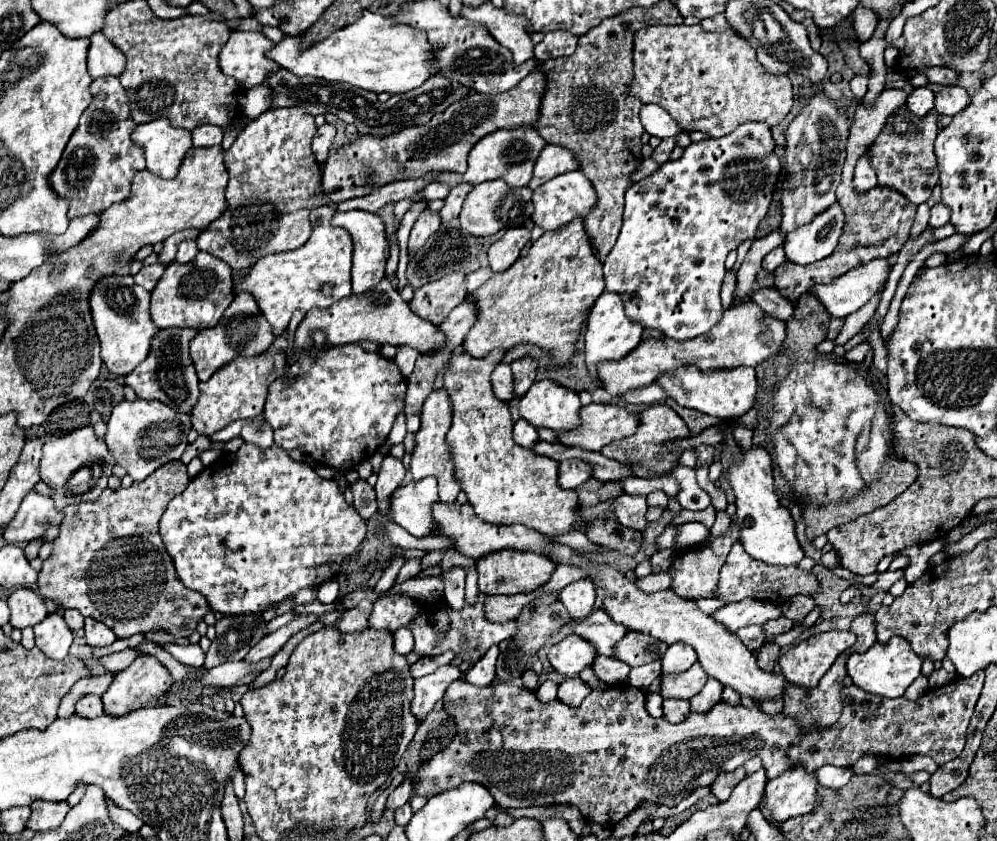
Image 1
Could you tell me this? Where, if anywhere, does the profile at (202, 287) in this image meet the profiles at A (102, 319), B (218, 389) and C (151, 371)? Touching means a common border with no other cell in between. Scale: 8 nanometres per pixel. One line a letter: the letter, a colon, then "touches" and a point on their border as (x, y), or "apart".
A: touches (150, 312)
B: apart
C: touches (179, 328)

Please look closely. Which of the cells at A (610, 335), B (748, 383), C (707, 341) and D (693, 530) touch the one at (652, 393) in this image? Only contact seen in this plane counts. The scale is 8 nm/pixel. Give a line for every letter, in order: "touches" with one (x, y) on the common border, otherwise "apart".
A: apart
B: touches (663, 388)
C: touches (636, 389)
D: apart

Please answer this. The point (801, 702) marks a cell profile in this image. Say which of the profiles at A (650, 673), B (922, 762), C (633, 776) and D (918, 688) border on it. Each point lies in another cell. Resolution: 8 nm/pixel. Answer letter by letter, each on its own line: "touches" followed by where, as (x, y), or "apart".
A: apart
B: apart
C: touches (818, 725)
D: apart

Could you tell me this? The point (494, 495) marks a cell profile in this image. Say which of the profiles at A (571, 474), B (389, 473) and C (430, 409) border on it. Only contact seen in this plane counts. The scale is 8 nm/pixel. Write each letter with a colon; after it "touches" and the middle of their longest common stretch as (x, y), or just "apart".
A: touches (559, 484)
B: apart
C: touches (446, 438)

